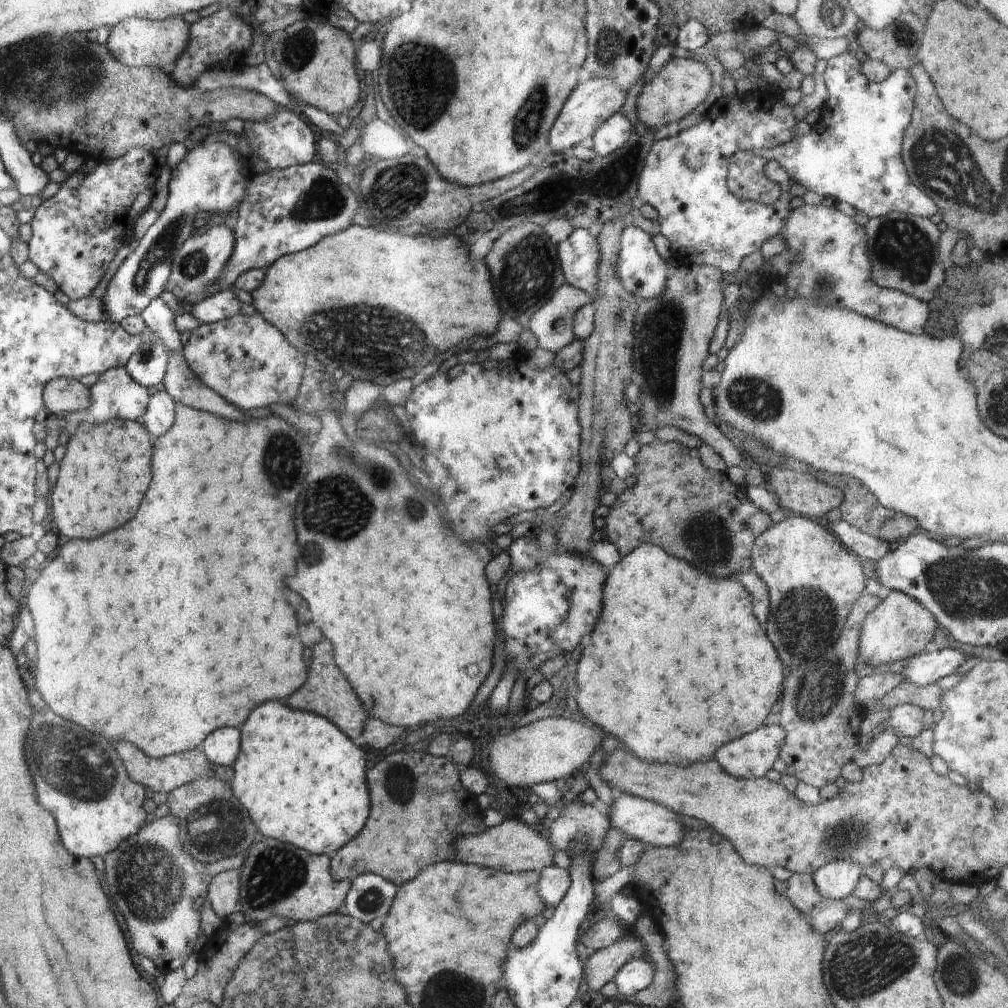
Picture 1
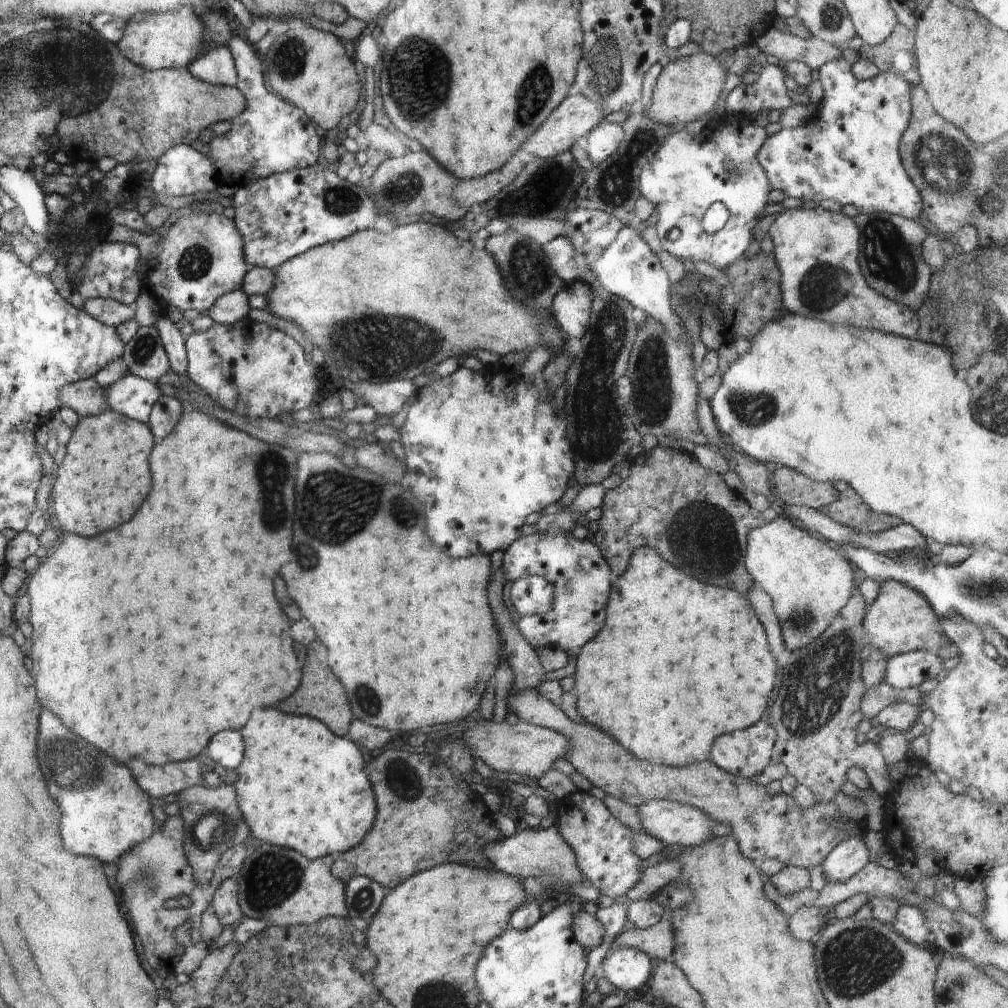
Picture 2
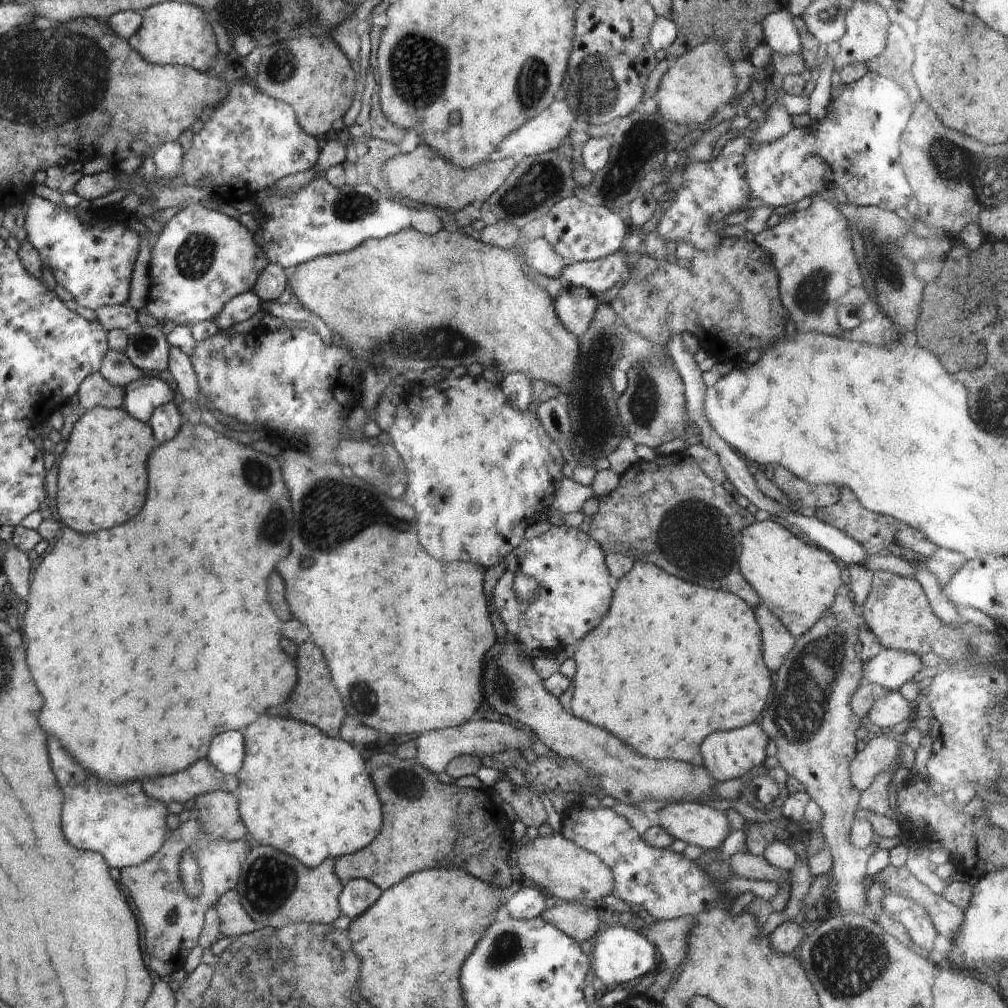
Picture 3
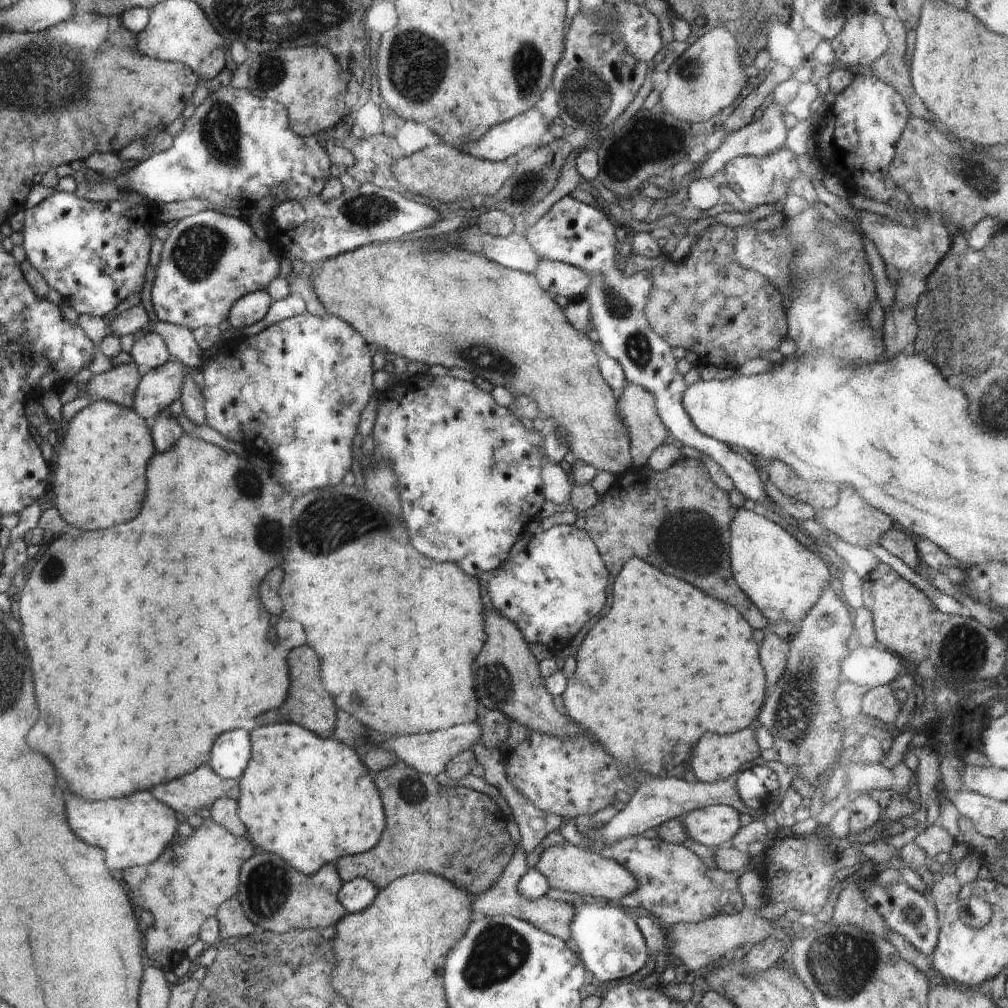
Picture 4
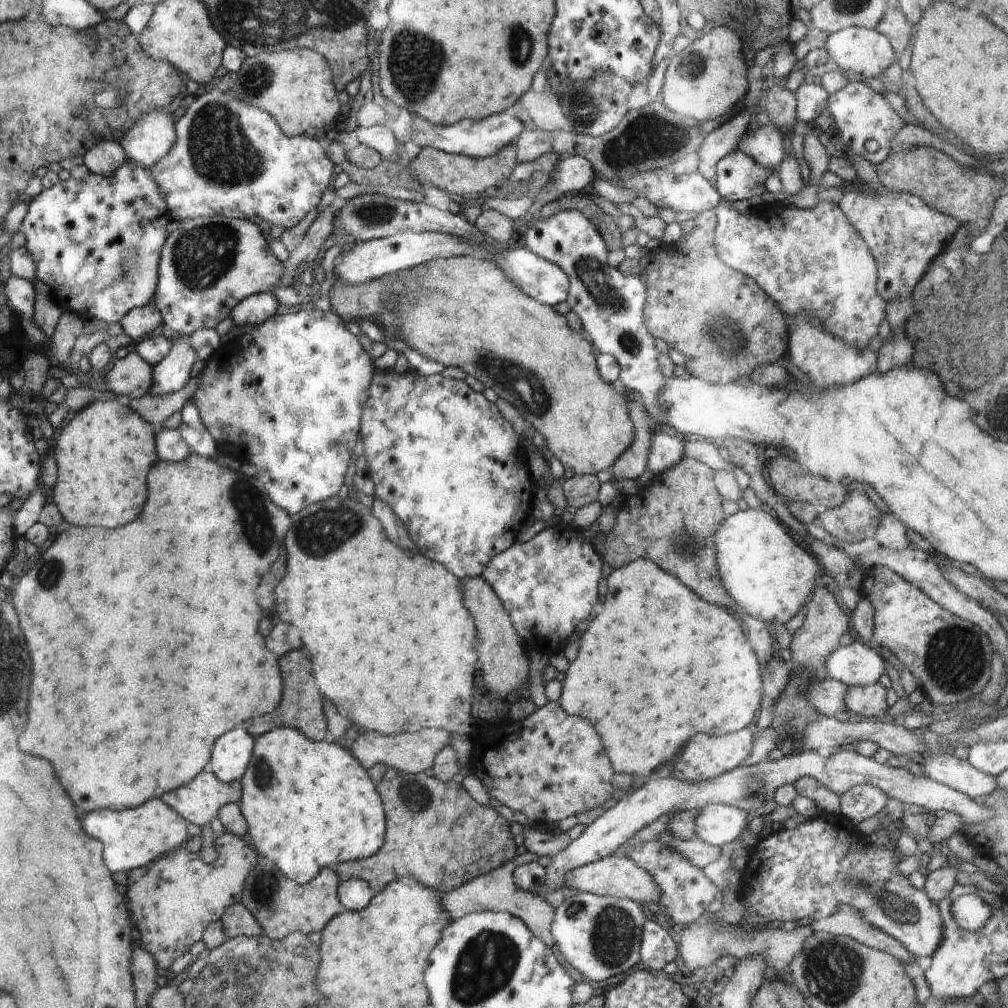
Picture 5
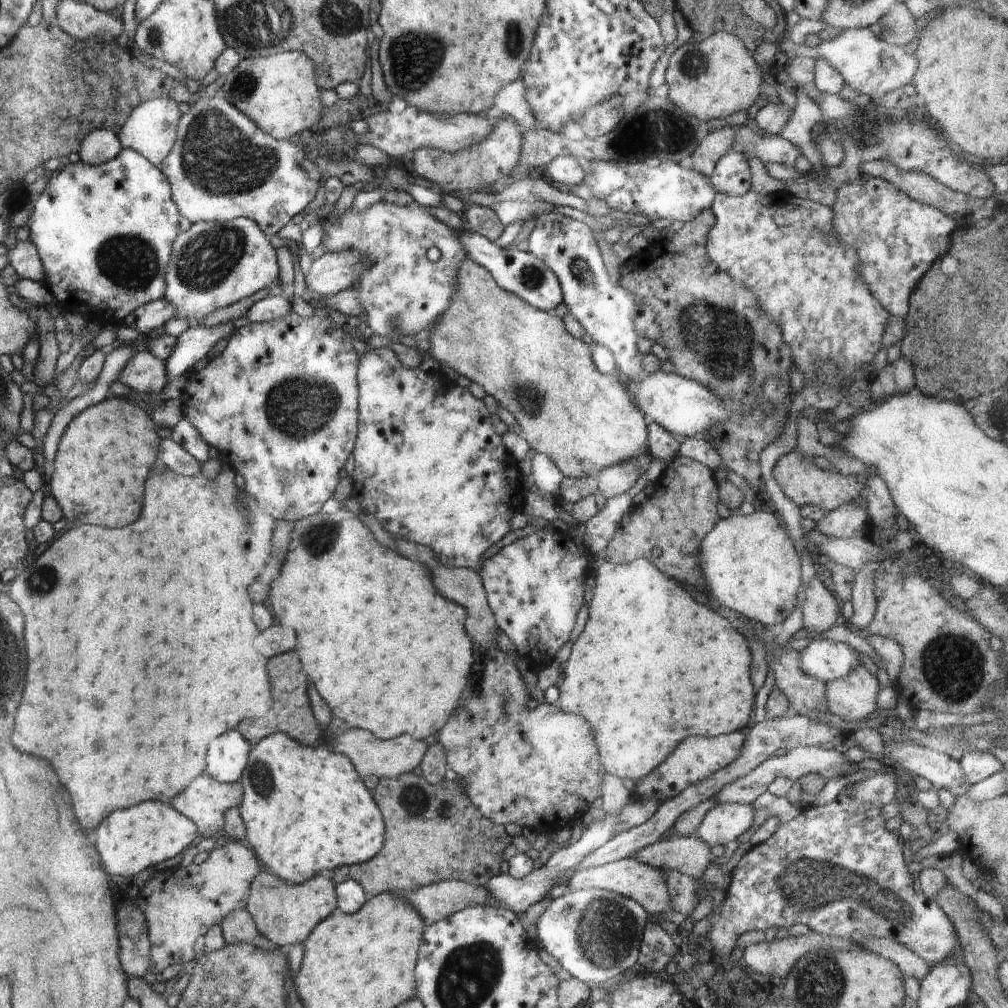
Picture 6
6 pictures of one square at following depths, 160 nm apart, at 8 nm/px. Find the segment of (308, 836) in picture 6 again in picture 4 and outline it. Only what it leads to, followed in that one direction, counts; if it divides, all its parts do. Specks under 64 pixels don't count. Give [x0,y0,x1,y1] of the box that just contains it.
[237,723,384,875]

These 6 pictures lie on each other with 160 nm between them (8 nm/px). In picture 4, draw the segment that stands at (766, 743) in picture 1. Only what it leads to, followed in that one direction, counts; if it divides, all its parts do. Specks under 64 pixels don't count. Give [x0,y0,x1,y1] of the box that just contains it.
[690,726,761,783]

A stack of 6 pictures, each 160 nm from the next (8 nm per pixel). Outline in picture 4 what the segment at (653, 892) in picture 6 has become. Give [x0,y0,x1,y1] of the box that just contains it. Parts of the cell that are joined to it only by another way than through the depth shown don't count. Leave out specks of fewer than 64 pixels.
[535,840,637,905]

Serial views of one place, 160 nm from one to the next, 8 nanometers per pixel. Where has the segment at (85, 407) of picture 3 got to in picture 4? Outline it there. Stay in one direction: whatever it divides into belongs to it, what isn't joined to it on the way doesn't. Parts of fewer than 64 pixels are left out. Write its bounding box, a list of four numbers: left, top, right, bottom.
[85,362,143,409]

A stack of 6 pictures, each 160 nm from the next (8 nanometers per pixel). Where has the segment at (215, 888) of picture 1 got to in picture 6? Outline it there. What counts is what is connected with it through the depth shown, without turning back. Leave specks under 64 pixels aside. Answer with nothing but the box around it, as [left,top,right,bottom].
[220,908,278,952]

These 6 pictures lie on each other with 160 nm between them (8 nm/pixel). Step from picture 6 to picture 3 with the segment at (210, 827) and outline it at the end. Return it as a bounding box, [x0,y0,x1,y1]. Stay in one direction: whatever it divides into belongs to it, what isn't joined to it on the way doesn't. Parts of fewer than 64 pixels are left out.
[142,758,238,805]

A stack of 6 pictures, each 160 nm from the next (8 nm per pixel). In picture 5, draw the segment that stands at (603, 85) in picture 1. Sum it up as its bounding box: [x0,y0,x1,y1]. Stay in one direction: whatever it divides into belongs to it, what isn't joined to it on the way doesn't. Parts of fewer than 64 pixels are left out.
[408,111,525,158]

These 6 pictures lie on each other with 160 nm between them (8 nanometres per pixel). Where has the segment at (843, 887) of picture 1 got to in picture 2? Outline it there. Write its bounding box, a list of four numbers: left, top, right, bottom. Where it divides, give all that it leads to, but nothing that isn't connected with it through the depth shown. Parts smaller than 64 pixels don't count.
[822,836,870,882]

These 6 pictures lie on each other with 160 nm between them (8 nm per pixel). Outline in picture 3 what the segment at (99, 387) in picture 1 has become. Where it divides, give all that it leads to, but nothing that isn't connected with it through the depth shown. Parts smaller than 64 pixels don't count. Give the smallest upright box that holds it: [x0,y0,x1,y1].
[123,374,176,422]

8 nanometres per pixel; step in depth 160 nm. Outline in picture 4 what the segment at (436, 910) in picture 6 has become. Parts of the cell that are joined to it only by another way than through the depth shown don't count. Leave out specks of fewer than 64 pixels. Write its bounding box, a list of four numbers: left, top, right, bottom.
[473,845,575,943]

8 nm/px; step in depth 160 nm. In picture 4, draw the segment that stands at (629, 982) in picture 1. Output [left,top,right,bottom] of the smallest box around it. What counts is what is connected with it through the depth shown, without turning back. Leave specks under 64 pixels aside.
[571,901,649,982]

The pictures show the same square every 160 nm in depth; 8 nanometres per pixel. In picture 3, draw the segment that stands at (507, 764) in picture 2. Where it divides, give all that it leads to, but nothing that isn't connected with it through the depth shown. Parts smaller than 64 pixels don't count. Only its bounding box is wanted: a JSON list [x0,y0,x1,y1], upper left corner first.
[415,717,532,775]

